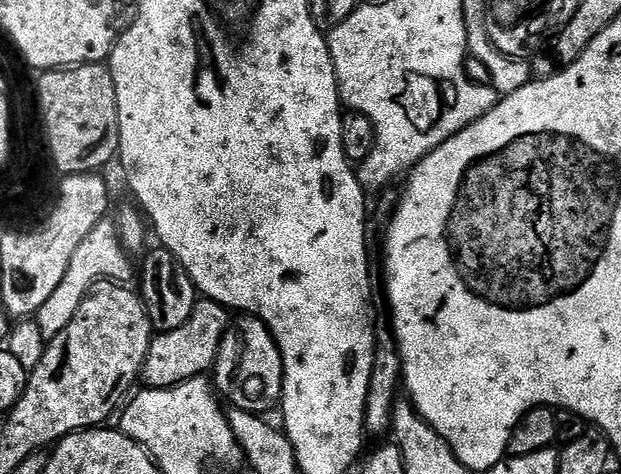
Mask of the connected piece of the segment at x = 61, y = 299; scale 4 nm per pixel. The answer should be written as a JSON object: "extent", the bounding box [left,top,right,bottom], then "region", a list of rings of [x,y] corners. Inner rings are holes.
{"extent":[34,219,134,341],"region":[[[104,219],[90,234],[86,234],[86,239],[82,241],[82,246],[78,246],[78,251],[70,261],[70,270],[66,270],[66,278],[62,278],[62,283],[54,294],[50,294],[50,299],[36,311],[34,317],[38,330],[44,335],[45,341],[52,340],[74,318],[78,306],[83,302],[85,296],[93,291],[101,282],[115,282],[127,285],[128,279],[133,279],[134,264],[130,261],[129,253],[124,251],[122,242],[116,233],[116,225],[111,219]]]}

